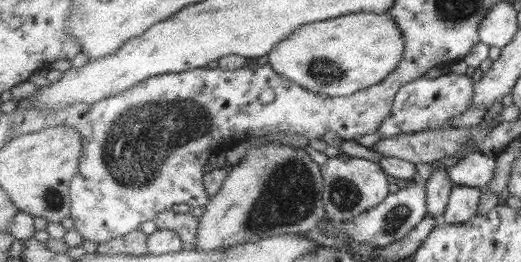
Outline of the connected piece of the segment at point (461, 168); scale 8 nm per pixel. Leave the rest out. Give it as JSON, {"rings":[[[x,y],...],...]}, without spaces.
{"rings":[[[474,150],[449,166],[447,172],[453,185],[461,184],[484,189],[495,175],[495,167],[497,167],[497,156],[489,157],[479,150]]]}

